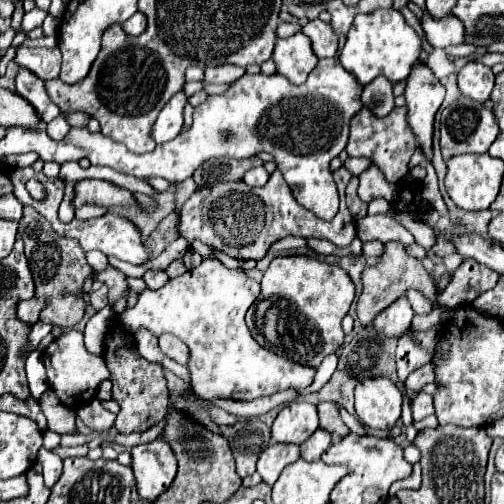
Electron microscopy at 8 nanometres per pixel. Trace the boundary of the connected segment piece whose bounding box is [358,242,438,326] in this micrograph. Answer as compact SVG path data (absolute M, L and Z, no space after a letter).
M388 242L386 244L386 252L378 260L378 264L368 266L364 270L362 284L364 284L364 290L362 290L360 298L358 298L358 320L360 320L362 326L368 326L384 308L388 308L394 300L404 296L406 290L410 290L410 288L422 292L432 302L436 302L436 296L438 296L434 278L426 272L426 268L424 268L424 264L420 260L406 254L406 248L400 242Z

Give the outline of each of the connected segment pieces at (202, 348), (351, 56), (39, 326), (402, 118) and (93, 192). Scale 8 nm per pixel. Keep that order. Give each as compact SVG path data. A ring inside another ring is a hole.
M204 260L198 268L188 270L186 274L168 280L160 290L144 290L138 298L138 304L122 312L118 318L130 330L136 332L138 328L148 328L154 336L164 332L176 334L190 350L188 370L192 378L192 390L202 400L216 400L216 398L232 398L232 400L254 400L260 396L272 396L274 392L288 390L288 388L308 388L314 382L316 368L300 366L288 358L282 358L266 348L262 348L250 334L244 316L252 302L260 296L260 282L248 278L242 270L230 270L220 260Z
M376 10L372 14L360 14L354 18L352 28L348 30L348 40L340 52L340 64L356 76L356 80L366 86L376 76L386 76L392 84L406 80L412 66L418 62L422 52L422 38L406 24L404 16L394 10Z
M39 321L32 325L31 328L32 330L30 331L28 342L22 349L22 357L24 359L26 359L29 354L37 348L42 338L51 332L53 325Z
M362 108L350 124L350 140L346 146L348 156L364 156L376 164L388 182L400 182L408 174L410 156L416 150L416 138L406 124L406 108L394 108L386 118L376 118L368 108Z
M80 180L76 184L76 198L74 206L82 206L86 202L100 204L100 206L114 206L114 204L136 204L132 192L126 188L114 186L106 180Z

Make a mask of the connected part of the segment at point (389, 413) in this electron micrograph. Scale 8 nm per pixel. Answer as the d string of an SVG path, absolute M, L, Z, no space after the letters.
M384 376L364 378L354 388L356 398L356 414L360 422L368 428L390 430L400 418L400 400L402 392L398 386Z

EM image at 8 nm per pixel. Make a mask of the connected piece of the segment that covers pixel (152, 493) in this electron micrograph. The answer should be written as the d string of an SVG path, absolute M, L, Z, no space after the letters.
M156 438L148 444L134 446L132 454L132 470L138 486L138 494L150 502L154 502L174 480L176 476L176 456L164 438Z

